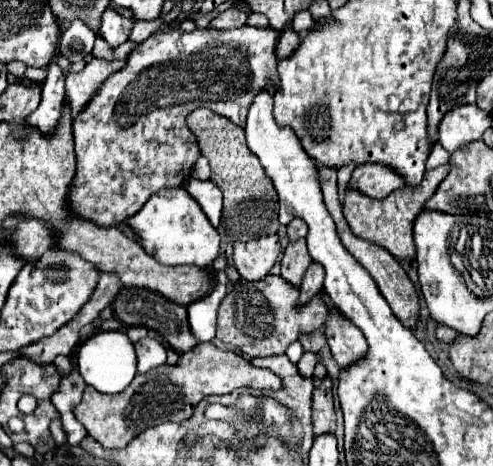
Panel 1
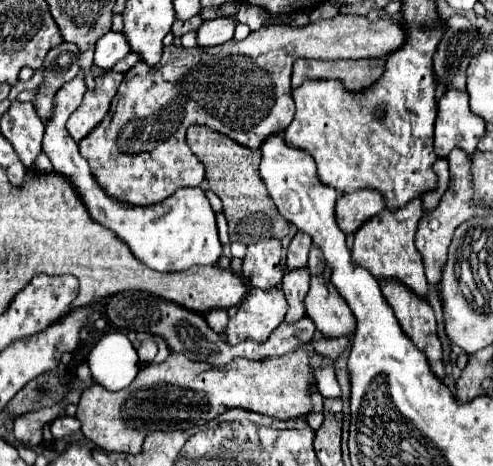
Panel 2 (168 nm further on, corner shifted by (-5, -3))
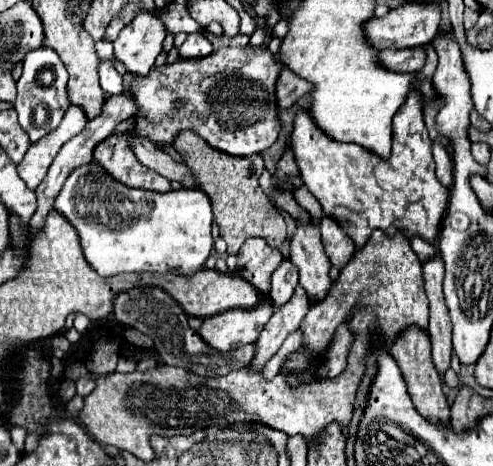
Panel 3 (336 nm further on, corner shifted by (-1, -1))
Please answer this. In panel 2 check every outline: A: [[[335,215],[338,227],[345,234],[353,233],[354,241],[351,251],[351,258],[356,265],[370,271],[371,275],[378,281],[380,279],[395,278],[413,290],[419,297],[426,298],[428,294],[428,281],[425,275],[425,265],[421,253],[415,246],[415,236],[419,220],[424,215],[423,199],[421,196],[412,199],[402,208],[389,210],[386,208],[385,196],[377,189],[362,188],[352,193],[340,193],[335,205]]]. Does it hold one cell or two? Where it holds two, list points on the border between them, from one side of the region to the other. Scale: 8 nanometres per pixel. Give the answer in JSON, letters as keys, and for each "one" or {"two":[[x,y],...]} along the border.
{"A":{"two":[[385,208],[369,217],[354,233]]}}

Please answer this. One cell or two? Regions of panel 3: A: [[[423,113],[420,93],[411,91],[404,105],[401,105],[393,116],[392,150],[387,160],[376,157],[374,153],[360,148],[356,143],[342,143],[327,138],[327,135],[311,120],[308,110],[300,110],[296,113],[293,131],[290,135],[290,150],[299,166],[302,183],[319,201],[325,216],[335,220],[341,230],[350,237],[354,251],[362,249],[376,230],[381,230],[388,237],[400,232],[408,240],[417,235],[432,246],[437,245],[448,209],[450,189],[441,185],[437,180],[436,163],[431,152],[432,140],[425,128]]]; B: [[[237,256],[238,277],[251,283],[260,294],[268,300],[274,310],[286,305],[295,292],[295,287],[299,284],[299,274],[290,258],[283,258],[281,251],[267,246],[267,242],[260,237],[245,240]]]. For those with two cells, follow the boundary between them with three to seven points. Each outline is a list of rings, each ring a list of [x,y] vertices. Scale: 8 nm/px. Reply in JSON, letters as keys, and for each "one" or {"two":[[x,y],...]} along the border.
{"A":"one","B":{"two":[[283,258],[272,273],[266,297]]}}

